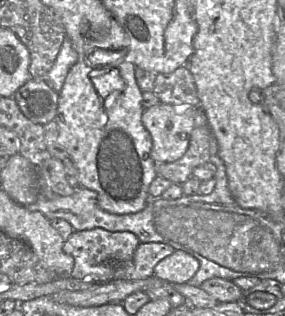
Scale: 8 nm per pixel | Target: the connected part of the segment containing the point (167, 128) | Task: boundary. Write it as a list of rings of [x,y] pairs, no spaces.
[[[158,103],[146,108],[142,123],[152,137],[152,159],[159,163],[171,163],[187,151],[194,127],[196,107],[174,107]]]

